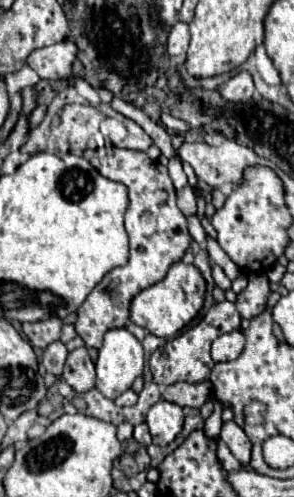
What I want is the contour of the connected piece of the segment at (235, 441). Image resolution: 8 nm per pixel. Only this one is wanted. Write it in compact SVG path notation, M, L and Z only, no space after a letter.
M235 420L223 422L223 428L219 432L219 438L227 444L227 448L231 450L231 454L241 462L241 464L249 464L251 458L251 442L245 436L243 428L235 424Z

